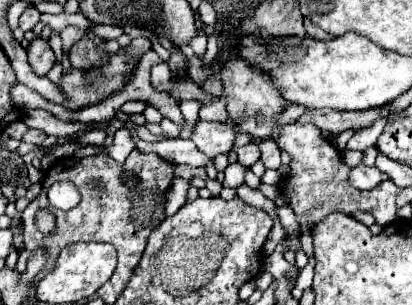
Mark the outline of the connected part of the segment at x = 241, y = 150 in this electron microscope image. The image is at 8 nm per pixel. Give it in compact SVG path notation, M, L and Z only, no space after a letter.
M248 143L244 147L238 147L236 153L238 153L238 161L244 167L252 167L260 159L260 151L258 151L258 145L256 143Z

